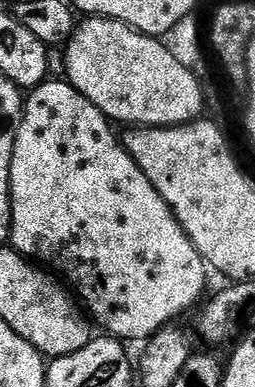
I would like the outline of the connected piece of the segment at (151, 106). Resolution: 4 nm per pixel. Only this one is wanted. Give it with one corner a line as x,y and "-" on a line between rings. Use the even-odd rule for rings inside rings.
86,17
75,26
74,36
65,44
65,51
65,78
115,124
130,123
126,125
133,125
135,128
177,127
180,123
193,123
201,116
198,114
203,114
203,80
198,80
191,68
180,65
161,38
133,31
119,19

